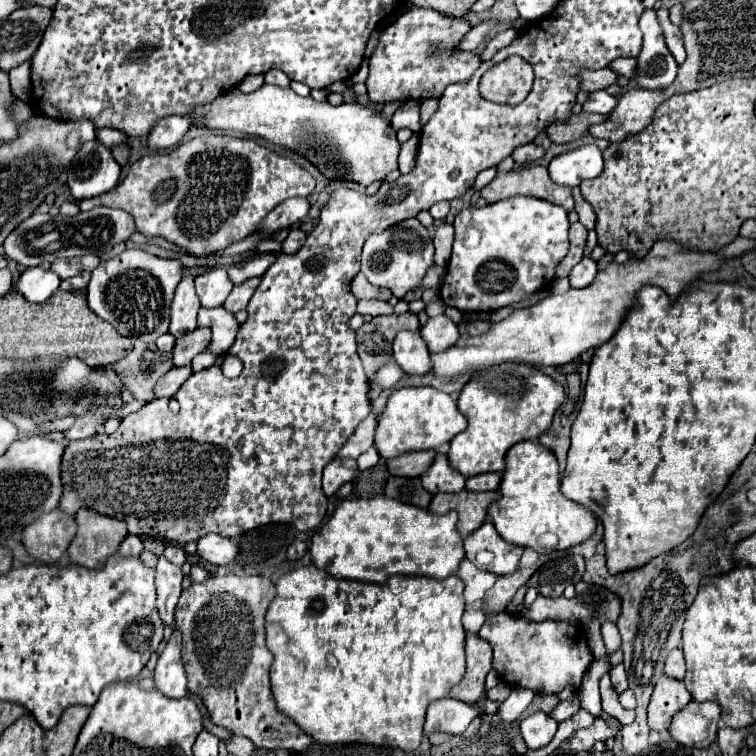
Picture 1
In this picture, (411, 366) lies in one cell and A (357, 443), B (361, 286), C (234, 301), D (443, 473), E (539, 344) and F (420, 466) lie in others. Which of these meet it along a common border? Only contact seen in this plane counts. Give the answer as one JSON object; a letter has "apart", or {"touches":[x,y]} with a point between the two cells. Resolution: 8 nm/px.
{"A":"apart","B":"apart","C":"apart","D":"apart","E":{"touches":[430,361]},"F":"apart"}

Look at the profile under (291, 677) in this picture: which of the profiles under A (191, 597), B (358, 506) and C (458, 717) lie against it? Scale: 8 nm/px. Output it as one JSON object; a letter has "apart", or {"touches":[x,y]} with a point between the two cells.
{"A":{"touches":[270,669]},"B":{"touches":[380,582]},"C":{"touches":[426,711]}}

